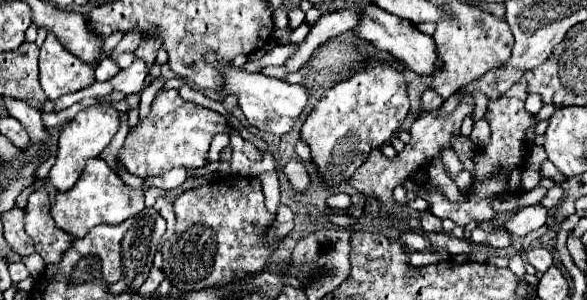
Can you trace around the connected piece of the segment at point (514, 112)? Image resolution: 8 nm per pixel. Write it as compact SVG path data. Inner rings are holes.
M519 80L511 90L507 90L503 96L499 96L499 100L491 100L487 104L487 112L485 112L485 120L491 126L491 140L483 146L477 148L473 154L473 182L469 186L467 192L463 192L463 202L451 202L439 188L421 188L419 196L423 200L429 202L429 210L437 216L437 218L449 218L453 220L457 226L467 226L471 220L495 220L501 214L509 214L509 212L497 212L491 206L491 198L493 196L503 196L503 194L513 194L513 192L521 192L521 170L523 170L523 162L525 162L525 130L531 126L533 122L533 114L529 114L525 110L525 98L527 98L527 82Z

